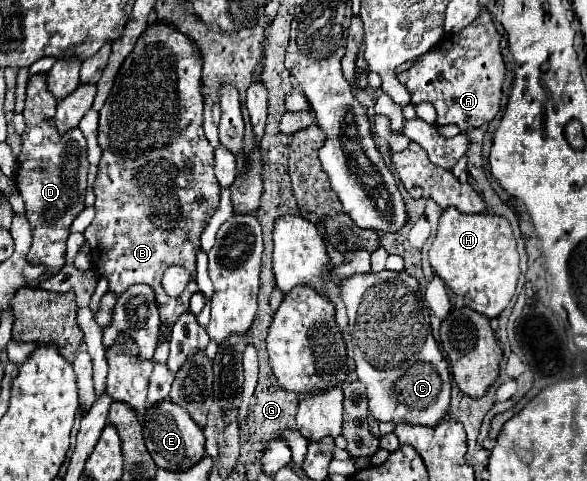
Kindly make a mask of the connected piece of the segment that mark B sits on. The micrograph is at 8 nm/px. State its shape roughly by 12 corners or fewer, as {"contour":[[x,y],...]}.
{"contour":[[157,23],[99,113],[85,229],[115,297],[173,327],[221,187],[201,55]]}

